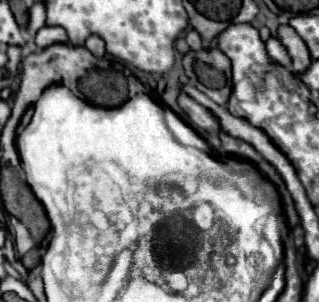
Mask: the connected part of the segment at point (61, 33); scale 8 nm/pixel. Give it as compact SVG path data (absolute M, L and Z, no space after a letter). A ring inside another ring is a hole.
M44 26L38 30L36 34L36 44L38 48L46 48L50 44L56 44L56 42L68 42L68 36L66 36L66 30L64 28L58 28L58 26Z

